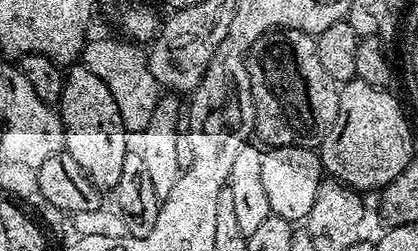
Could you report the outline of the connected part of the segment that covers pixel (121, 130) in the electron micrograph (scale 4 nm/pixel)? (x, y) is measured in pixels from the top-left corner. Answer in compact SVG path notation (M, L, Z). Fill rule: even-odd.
M83 66L69 67L58 111L64 127L64 151L82 166L96 188L115 190L118 178L122 178L122 162L126 162L130 150L130 133L122 122L122 114L118 114L118 102L114 102L114 94L110 94L106 82L102 82L94 70Z

